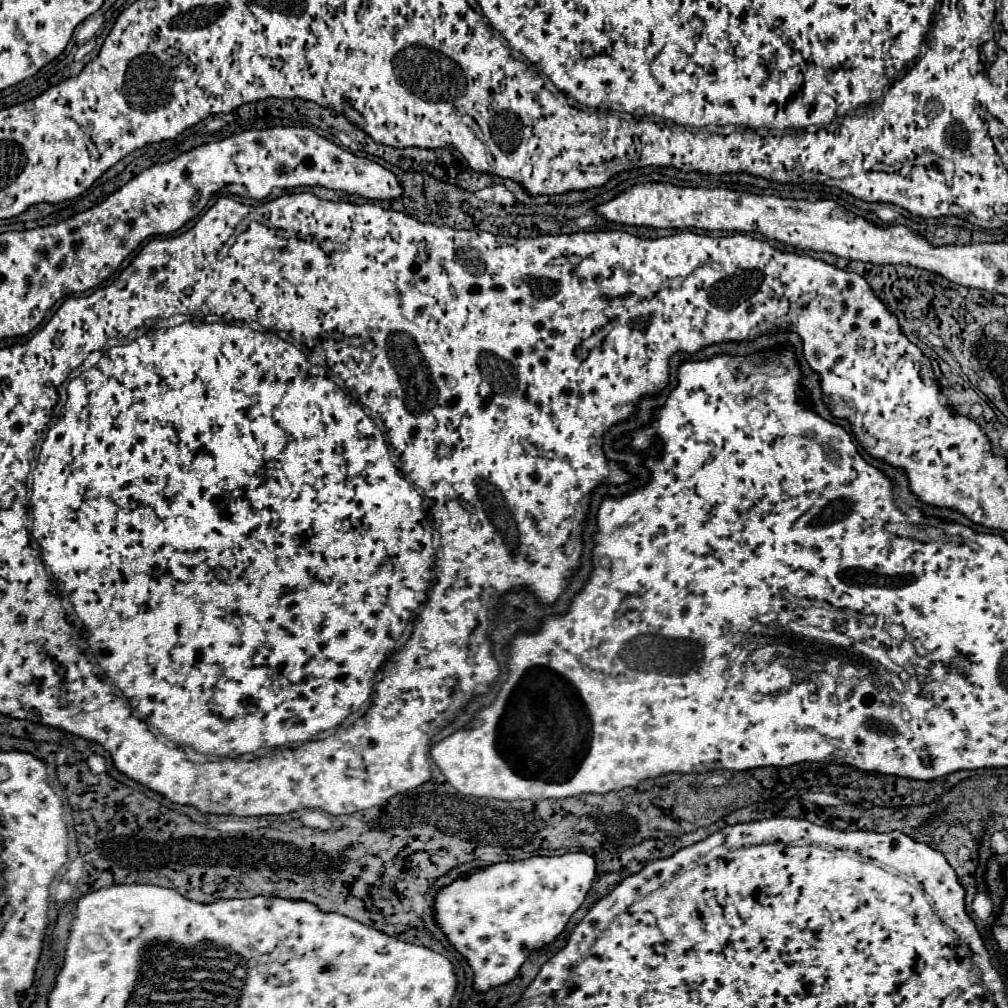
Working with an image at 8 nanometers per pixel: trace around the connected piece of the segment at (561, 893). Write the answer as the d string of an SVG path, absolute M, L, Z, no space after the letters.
M566 852L562 856L532 856L516 862L498 862L472 868L452 884L440 888L434 898L434 920L448 942L468 960L474 974L474 990L488 992L516 978L528 954L554 942L566 928L570 916L586 900L596 878L596 860L586 852Z

